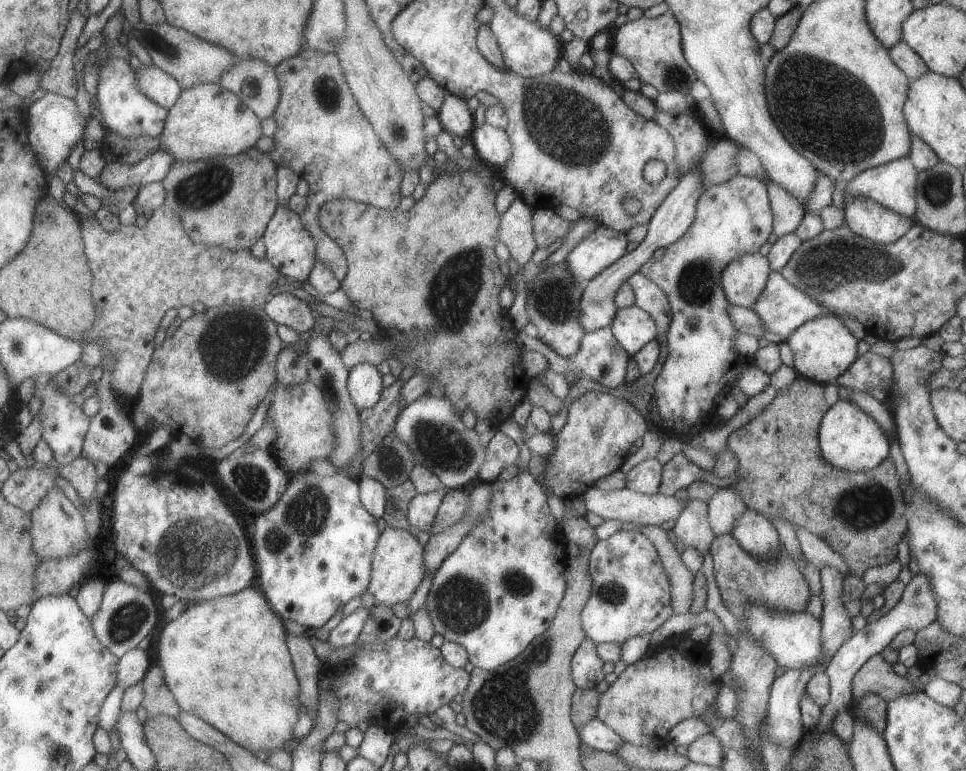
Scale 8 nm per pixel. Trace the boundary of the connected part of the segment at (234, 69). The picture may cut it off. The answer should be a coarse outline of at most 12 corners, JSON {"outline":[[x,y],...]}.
{"outline":[[241,60],[219,76],[263,120],[280,90],[275,67]]}

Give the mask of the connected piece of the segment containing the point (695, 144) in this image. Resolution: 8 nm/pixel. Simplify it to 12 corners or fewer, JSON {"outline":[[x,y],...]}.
{"outline":[[655,110],[675,146],[677,178],[703,158],[707,127],[690,112]]}

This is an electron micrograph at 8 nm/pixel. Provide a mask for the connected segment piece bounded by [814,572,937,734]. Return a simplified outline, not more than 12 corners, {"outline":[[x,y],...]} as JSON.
{"outline":[[918,572],[891,610],[854,632],[824,670],[829,700],[814,732],[829,732],[850,707],[852,678],[901,630],[936,618],[927,576]]}

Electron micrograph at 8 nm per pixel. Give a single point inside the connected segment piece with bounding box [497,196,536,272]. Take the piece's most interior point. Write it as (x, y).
(515, 232)

